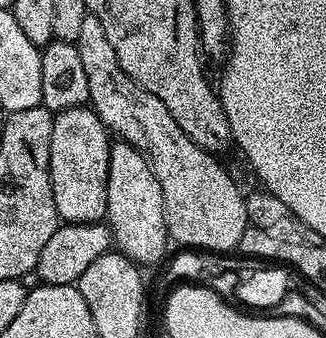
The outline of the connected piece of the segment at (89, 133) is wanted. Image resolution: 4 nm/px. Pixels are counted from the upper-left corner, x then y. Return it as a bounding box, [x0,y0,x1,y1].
[50,105,111,225]

